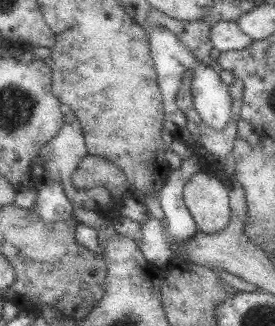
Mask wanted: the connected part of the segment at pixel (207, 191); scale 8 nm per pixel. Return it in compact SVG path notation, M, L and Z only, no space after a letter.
M198 172L183 185L183 201L198 231L211 234L227 227L231 216L228 187L215 176Z

